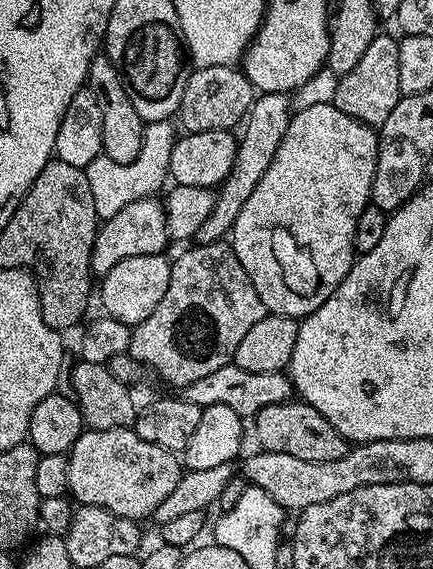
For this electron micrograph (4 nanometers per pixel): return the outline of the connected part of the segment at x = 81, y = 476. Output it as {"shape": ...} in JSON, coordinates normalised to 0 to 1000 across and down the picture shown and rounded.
{"shape":[[[303,752],[231,759],[194,756],[178,770],[173,782],[164,786],[155,801],[155,817],[162,822],[159,865],[182,886],[249,893],[273,907],[319,917],[335,916],[337,907],[339,912],[356,909],[363,889],[372,889],[372,882],[390,875],[393,865],[409,856],[418,835],[418,808],[406,796],[381,791],[372,784],[353,784],[353,777],[335,777],[335,770],[319,766]]]}

